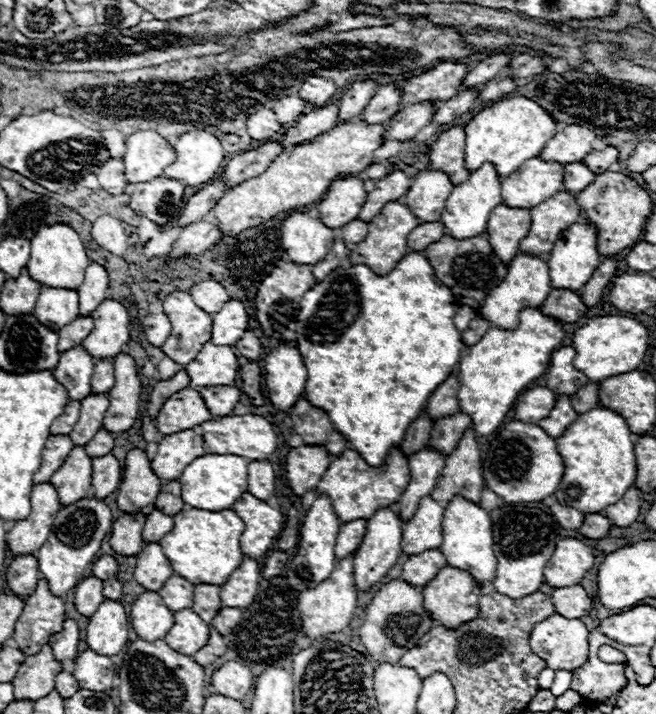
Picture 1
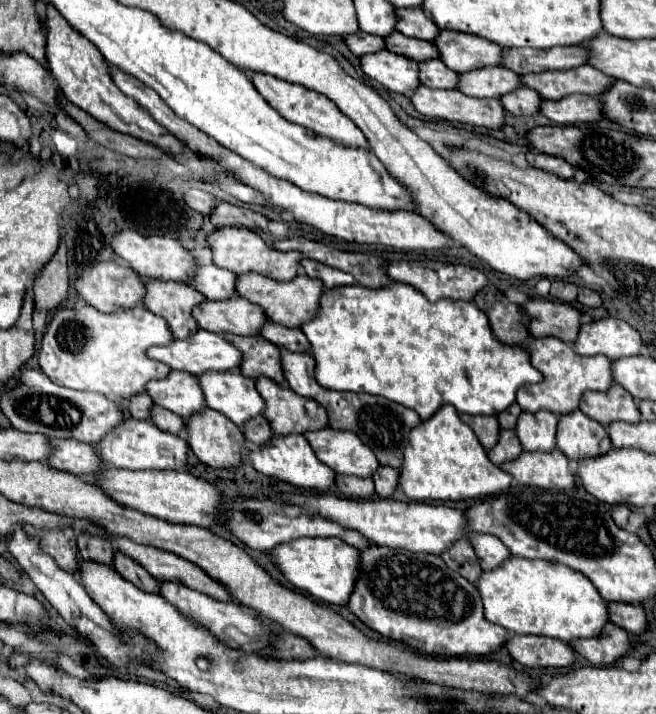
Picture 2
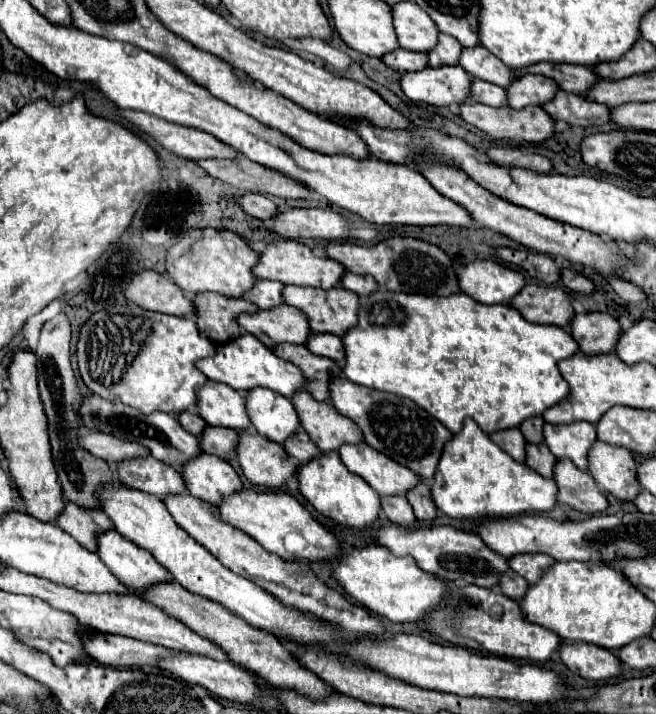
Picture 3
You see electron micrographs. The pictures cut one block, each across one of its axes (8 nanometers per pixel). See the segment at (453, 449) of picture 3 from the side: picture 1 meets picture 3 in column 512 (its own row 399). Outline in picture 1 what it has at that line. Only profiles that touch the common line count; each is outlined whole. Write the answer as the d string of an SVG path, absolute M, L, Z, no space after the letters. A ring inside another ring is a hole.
M524 308L516 330L502 330L492 326L480 342L470 346L468 356L460 360L460 410L472 416L472 428L478 438L492 434L514 406L518 394L542 376L550 364L552 352L564 340L566 330L556 318L542 314L540 308Z

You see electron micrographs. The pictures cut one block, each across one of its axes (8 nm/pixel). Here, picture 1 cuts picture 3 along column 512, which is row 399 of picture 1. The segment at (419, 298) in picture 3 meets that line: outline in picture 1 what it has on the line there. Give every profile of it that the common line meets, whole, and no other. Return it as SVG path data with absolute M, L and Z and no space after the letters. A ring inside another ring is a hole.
M408 252L396 264L396 268L386 276L374 274L366 264L352 264L348 268L332 270L324 280L316 282L304 294L304 298L300 302L298 320L304 324L304 326L296 328L296 332L298 332L296 344L298 344L300 356L304 356L304 366L307 368L306 396L308 396L308 400L312 400L312 404L316 404L318 408L324 408L324 412L328 412L328 416L332 420L332 426L336 426L336 430L348 440L348 444L372 466L380 466L386 458L388 448L398 446L404 440L404 432L406 432L408 424L412 424L412 420L418 416L420 408L426 406L428 396L456 368L456 364L460 362L460 354L464 350L464 344L460 342L460 332L454 326L454 294L452 294L450 288L446 288L444 284L434 280L434 268L430 266L430 260L424 256L424 252Z

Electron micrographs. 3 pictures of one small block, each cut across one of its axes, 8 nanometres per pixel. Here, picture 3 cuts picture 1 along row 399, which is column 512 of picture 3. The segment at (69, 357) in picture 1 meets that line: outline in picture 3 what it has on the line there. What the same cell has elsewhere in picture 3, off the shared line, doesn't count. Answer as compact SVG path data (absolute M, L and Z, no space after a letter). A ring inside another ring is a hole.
M484 46L464 48L462 56L460 56L460 66L474 78L492 82L502 88L508 88L516 80L516 74L512 72L512 68L508 68L504 62L500 62L500 58L496 58Z

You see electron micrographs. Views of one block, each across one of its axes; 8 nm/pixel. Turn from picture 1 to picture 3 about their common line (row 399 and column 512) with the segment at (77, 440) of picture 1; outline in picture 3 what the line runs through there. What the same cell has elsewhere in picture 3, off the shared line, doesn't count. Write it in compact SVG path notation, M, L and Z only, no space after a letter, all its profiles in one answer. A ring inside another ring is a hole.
M524 74L506 92L508 92L508 106L514 110L522 110L526 106L542 106L550 102L560 92L560 86L548 76Z

